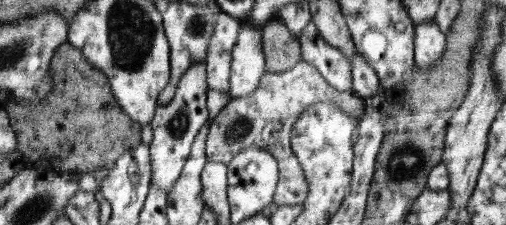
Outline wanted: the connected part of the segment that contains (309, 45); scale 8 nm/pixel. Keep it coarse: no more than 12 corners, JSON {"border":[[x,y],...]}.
{"border":[[313,22],[299,36],[302,60],[338,90],[352,89],[351,62]]}

